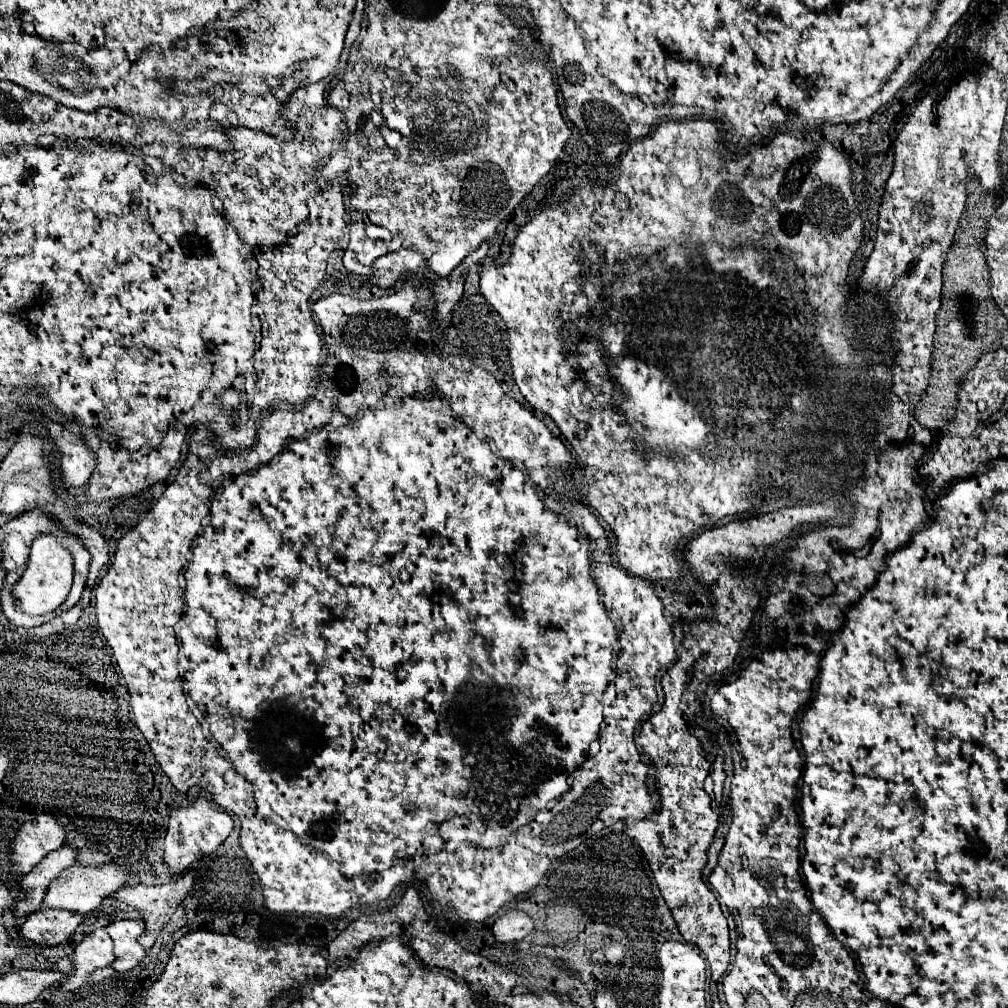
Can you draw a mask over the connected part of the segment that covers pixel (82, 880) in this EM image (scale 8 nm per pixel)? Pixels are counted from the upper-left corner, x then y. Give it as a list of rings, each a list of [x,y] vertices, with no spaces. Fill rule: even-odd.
[[[75,864],[73,868],[67,868],[67,872],[63,872],[55,882],[51,882],[51,888],[41,904],[41,910],[63,908],[63,910],[79,912],[79,914],[93,912],[99,908],[103,896],[119,890],[131,876],[133,876],[133,872],[127,866],[119,866],[119,864],[103,864],[103,866],[95,866],[95,868]]]

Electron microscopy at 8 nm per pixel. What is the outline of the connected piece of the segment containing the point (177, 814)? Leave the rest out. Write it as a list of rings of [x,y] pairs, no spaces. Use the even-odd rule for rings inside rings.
[[[197,796],[193,804],[179,806],[171,812],[165,836],[165,862],[169,864],[173,874],[181,874],[203,854],[215,852],[217,846],[223,844],[225,838],[231,834],[231,830],[233,830],[233,818],[227,812],[213,808],[205,796]]]

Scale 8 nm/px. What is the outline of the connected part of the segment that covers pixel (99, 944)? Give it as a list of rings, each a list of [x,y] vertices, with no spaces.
[[[97,928],[89,936],[83,938],[75,946],[75,970],[73,974],[61,984],[61,990],[75,990],[85,984],[97,984],[105,978],[115,974],[111,966],[115,962],[115,954],[111,950],[111,936],[107,928]]]

